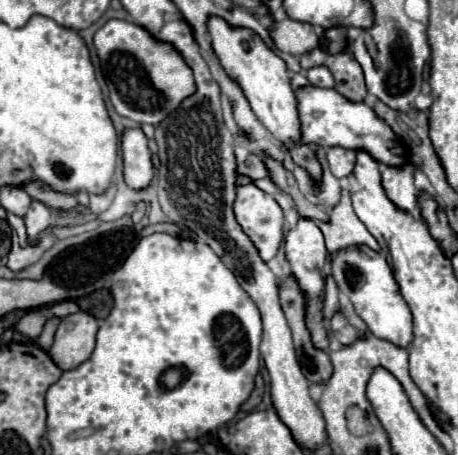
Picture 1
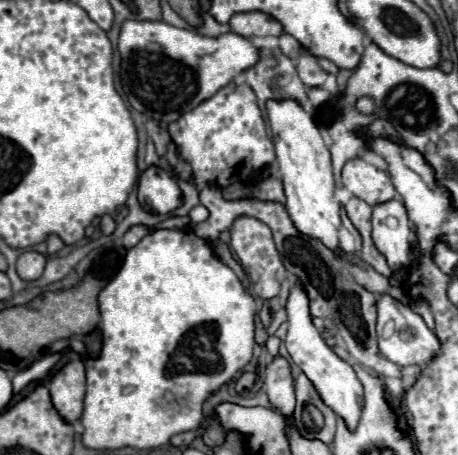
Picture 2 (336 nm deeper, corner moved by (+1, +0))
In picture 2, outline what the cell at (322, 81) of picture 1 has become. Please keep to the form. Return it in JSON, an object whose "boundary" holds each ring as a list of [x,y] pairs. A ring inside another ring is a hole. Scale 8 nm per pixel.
{"boundary":[[[302,52],[302,54],[298,56],[296,68],[298,68],[298,76],[300,76],[300,80],[304,82],[306,88],[322,86],[324,80],[326,80],[326,76],[328,76],[328,74],[318,66],[316,56],[312,56],[312,54],[308,54],[308,52]]]}

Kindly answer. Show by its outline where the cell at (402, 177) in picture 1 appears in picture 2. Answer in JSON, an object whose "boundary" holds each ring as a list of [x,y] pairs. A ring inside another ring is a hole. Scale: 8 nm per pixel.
{"boundary":[[[390,200],[374,208],[372,240],[392,270],[410,266],[410,220],[402,202]]]}

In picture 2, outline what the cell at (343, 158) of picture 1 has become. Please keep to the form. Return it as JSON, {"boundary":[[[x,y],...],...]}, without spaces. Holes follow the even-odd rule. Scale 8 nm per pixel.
{"boundary":[[[362,158],[348,160],[342,170],[342,184],[370,206],[384,204],[396,198],[396,190],[388,172],[368,164]]]}

